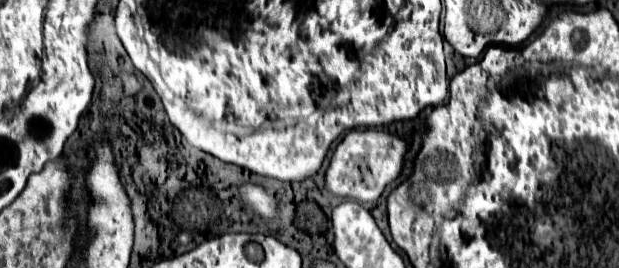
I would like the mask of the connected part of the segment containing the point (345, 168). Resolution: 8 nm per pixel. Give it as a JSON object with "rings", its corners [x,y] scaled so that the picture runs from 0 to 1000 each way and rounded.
{"rings":[[[565,489],[540,556],[523,653],[523,705],[540,735],[565,735],[578,757],[607,750],[620,698],[630,690],[649,638],[649,578],[656,534],[646,511],[617,489]]]}

